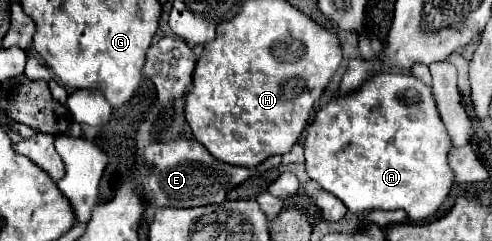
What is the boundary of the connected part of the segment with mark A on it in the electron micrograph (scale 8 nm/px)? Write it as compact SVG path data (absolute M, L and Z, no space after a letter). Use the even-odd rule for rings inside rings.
M381 71L371 75L357 91L345 95L335 93L317 109L313 123L307 127L305 169L323 191L341 199L351 213L363 215L373 209L403 209L409 219L421 221L435 215L453 187L453 171L447 163L449 149L451 139L441 123L431 89L413 75Z

